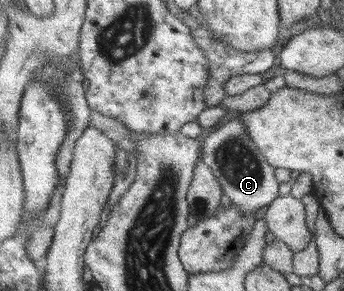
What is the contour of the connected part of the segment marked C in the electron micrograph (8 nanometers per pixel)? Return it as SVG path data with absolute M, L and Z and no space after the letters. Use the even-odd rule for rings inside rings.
M239 117L223 124L203 138L200 160L212 170L221 190L242 212L242 215L268 206L279 196L280 184L274 173L276 168L265 160Z

